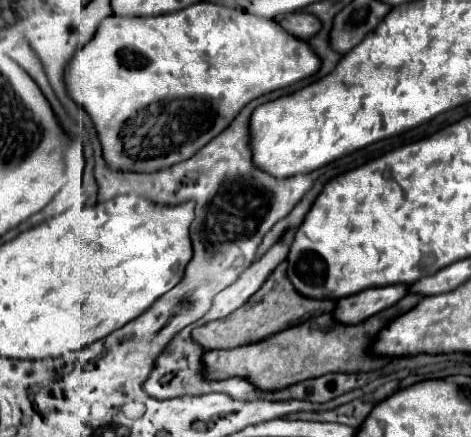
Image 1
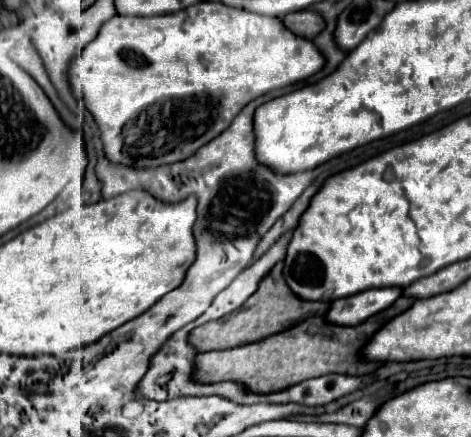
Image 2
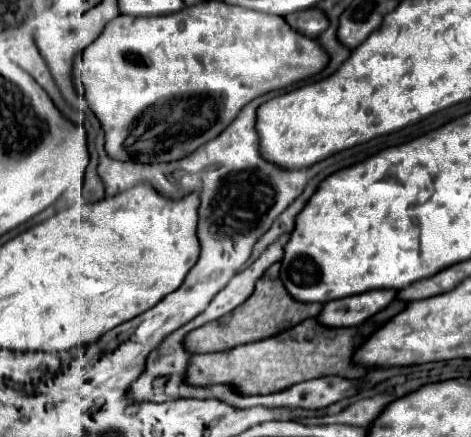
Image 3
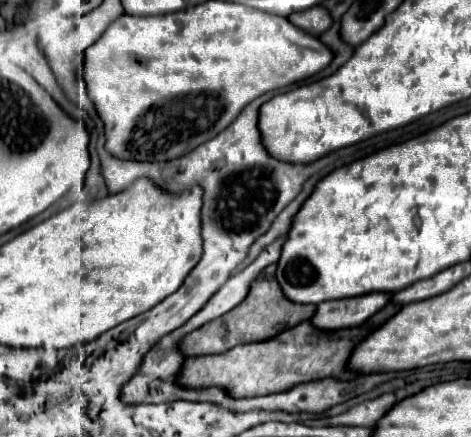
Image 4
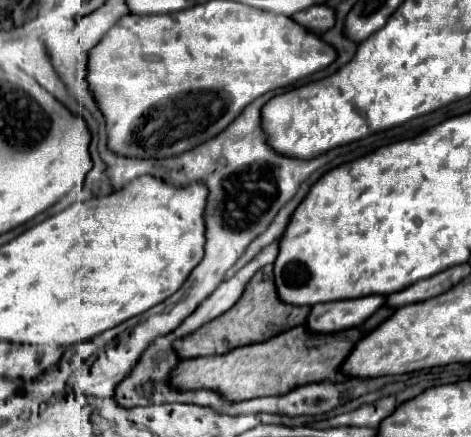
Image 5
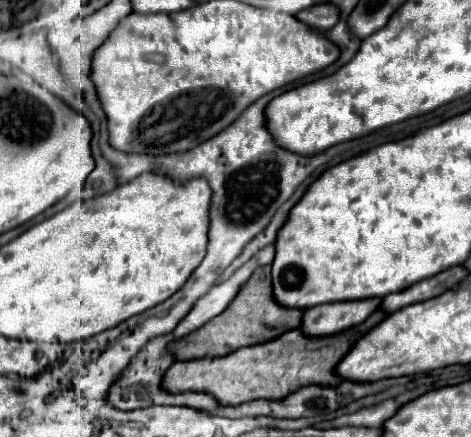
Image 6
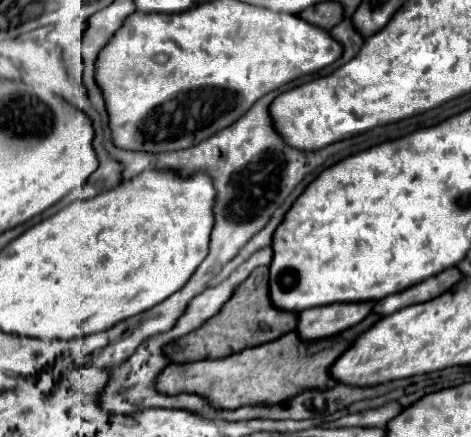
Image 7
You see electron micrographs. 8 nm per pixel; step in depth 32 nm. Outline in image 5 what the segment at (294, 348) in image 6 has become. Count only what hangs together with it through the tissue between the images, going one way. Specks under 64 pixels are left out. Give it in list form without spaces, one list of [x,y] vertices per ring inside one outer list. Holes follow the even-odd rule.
[[[382,306],[358,328],[340,330],[332,334],[320,334],[320,342],[316,346],[306,346],[304,342],[306,324],[302,324],[274,336],[272,340],[240,346],[220,356],[200,356],[200,358],[180,360],[180,364],[176,366],[176,372],[172,372],[172,386],[180,390],[210,388],[210,390],[222,392],[224,398],[228,400],[248,400],[248,398],[258,398],[258,396],[286,394],[292,388],[310,384],[310,382],[322,382],[322,380],[346,382],[350,380],[350,376],[342,372],[342,364],[350,356],[354,344],[362,340],[368,332],[378,328],[378,324],[382,324],[392,314],[394,314],[392,306]]]

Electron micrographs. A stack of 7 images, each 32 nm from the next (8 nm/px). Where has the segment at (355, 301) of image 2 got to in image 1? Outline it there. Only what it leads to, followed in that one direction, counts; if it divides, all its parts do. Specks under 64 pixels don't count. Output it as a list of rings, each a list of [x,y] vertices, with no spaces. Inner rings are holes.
[[[408,284],[368,288],[368,290],[362,290],[358,294],[338,300],[334,316],[344,324],[358,324],[358,322],[364,322],[366,318],[374,316],[376,312],[382,312],[382,310],[394,306],[408,292],[410,292]]]

